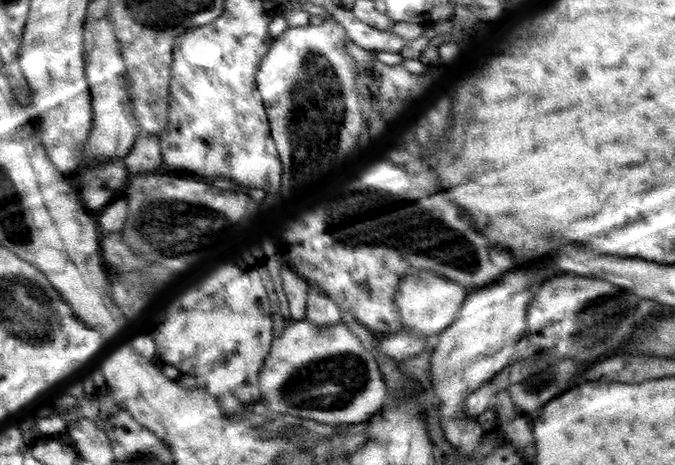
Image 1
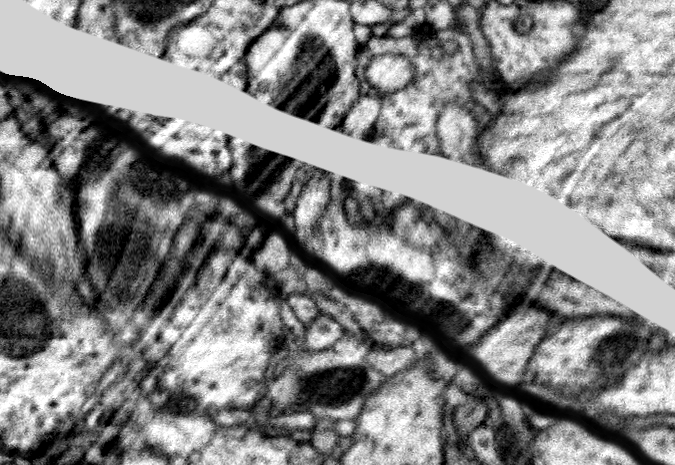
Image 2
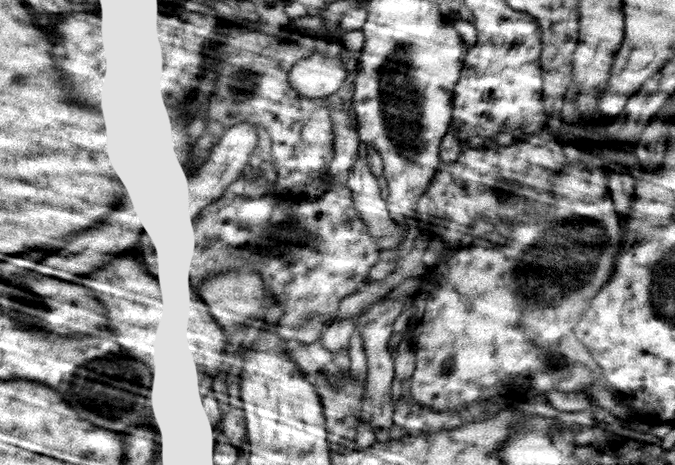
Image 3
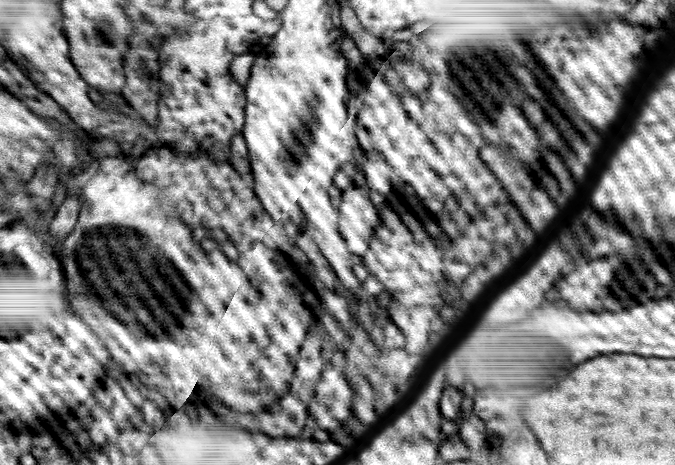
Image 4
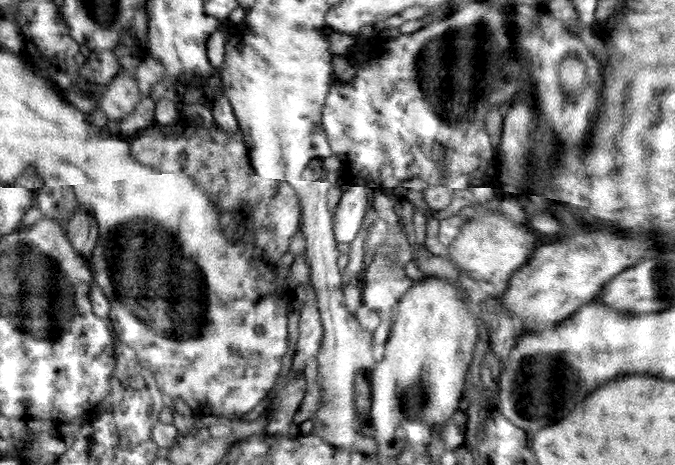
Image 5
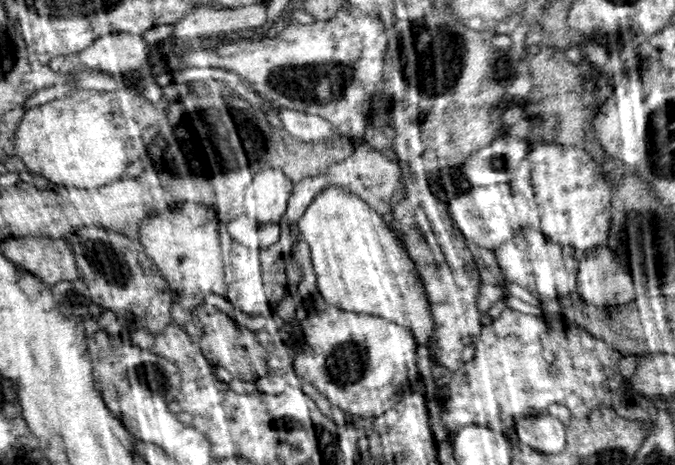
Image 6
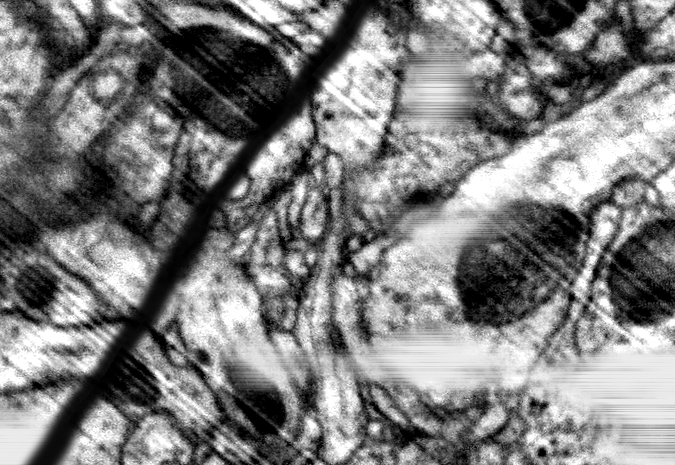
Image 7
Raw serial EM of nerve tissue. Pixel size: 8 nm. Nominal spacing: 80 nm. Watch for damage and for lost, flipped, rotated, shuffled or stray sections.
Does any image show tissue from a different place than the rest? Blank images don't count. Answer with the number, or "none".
6

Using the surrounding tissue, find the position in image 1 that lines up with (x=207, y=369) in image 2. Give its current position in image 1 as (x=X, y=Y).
(x=203, y=347)

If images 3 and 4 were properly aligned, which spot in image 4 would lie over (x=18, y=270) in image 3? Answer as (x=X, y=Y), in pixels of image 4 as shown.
(x=627, y=259)

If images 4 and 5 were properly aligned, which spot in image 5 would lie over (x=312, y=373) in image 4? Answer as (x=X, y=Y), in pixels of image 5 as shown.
(x=297, y=373)

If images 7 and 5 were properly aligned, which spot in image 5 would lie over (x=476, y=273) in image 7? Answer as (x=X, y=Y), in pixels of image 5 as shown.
(x=192, y=296)

